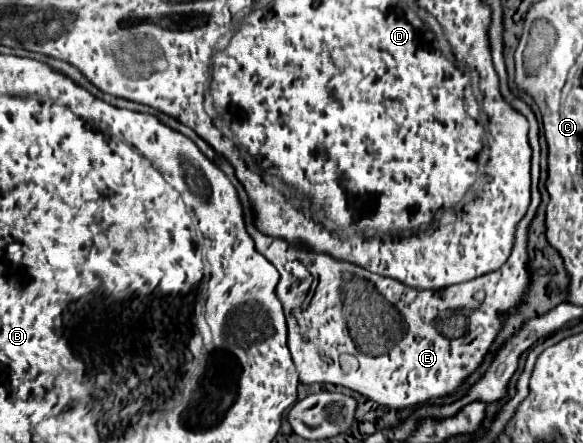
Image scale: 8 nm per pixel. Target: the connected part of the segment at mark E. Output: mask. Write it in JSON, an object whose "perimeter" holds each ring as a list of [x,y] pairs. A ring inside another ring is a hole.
{"perimeter":[[[530,112],[526,118],[530,122],[528,136],[532,146],[532,202],[530,202],[528,214],[522,218],[518,226],[516,246],[512,248],[508,262],[500,270],[444,290],[412,290],[410,286],[404,286],[398,280],[390,280],[378,274],[368,274],[366,270],[360,270],[358,266],[352,266],[348,262],[336,262],[334,258],[328,258],[328,254],[312,254],[304,248],[290,248],[284,240],[258,234],[258,230],[252,224],[248,198],[244,194],[244,188],[240,186],[238,196],[244,206],[246,230],[256,240],[256,250],[268,262],[272,262],[280,272],[278,298],[284,306],[284,314],[288,320],[288,350],[296,366],[300,384],[336,384],[336,386],[350,388],[388,410],[404,410],[404,408],[418,406],[422,402],[432,402],[436,398],[454,394],[464,384],[464,380],[480,368],[480,364],[484,362],[484,354],[488,354],[496,336],[504,328],[504,316],[508,316],[510,310],[518,310],[520,304],[524,304],[524,298],[528,296],[528,288],[530,288],[528,226],[534,220],[536,208],[540,204],[540,192],[538,192],[540,144],[538,144],[538,122],[534,112]],[[340,354],[356,356],[360,364],[358,370],[352,374],[344,374],[338,364]]]}

